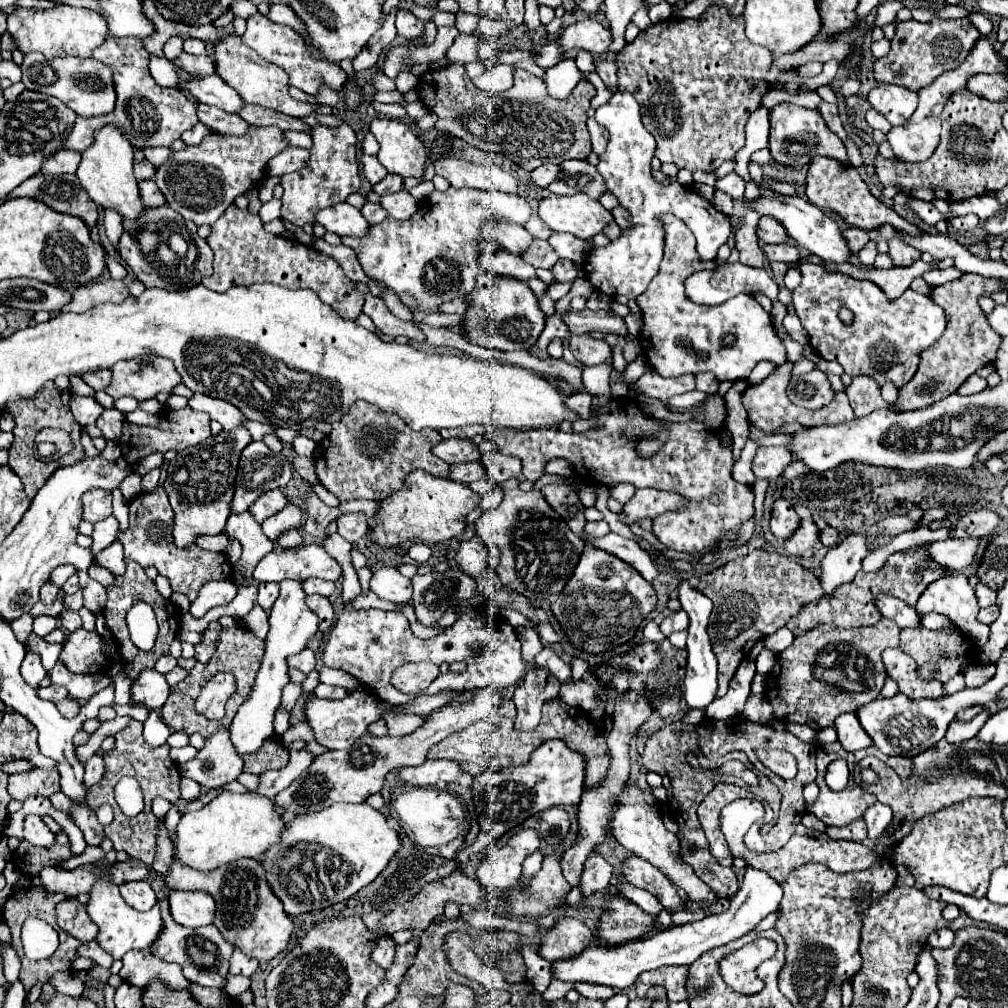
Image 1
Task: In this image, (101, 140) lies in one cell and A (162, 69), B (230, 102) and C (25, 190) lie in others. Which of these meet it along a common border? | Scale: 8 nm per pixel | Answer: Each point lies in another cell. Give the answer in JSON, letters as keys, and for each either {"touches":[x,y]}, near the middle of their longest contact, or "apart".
{"A":"apart","B":"apart","C":{"touches":[85,190]}}

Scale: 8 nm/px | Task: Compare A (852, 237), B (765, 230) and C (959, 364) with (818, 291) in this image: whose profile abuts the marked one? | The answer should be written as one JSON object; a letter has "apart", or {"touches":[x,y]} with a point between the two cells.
{"A":"apart","B":"apart","C":{"touches":[922,352]}}

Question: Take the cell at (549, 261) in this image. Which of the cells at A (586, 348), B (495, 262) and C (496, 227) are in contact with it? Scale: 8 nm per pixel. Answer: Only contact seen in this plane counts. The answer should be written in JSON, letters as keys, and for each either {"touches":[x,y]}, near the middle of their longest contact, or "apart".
{"A":"apart","B":{"touches":[527,262]},"C":{"touches":[527,247]}}

